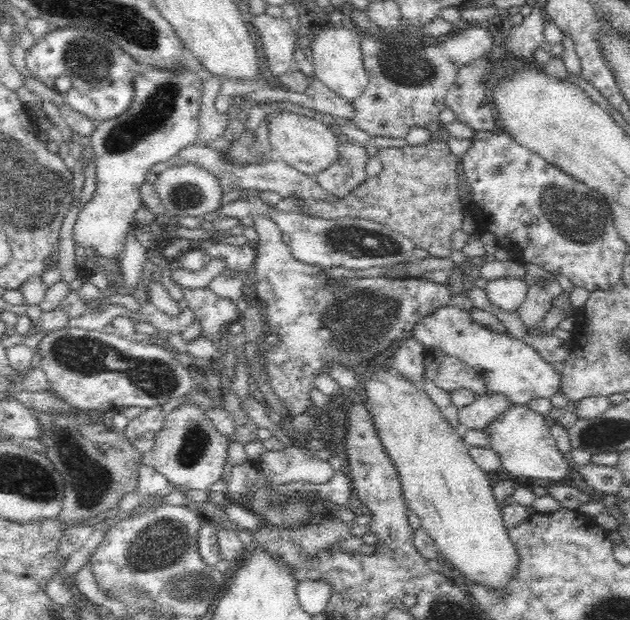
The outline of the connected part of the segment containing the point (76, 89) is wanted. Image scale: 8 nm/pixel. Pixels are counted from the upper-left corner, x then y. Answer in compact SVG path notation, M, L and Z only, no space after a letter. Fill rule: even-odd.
M65 27L50 31L26 52L26 68L49 89L56 90L57 77L66 75L73 84L67 93L59 93L71 109L97 124L119 117L134 98L135 77L143 67L133 60L121 46L93 29Z

